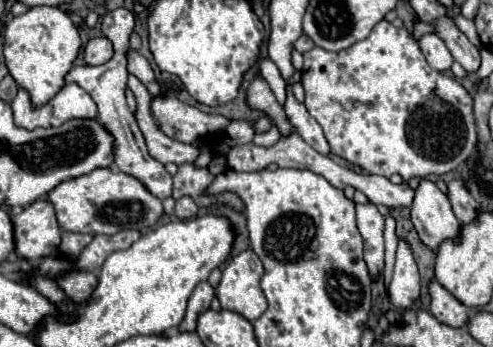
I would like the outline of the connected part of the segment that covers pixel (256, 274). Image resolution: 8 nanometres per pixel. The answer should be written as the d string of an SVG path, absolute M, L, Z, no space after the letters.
M252 250L234 256L226 264L220 286L216 288L216 296L222 308L236 312L250 322L260 318L268 306L260 288L262 274L262 262Z

